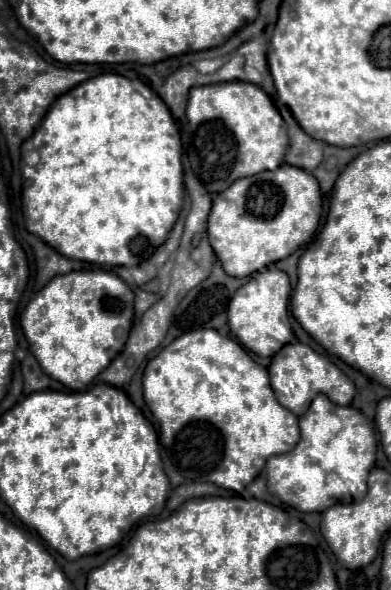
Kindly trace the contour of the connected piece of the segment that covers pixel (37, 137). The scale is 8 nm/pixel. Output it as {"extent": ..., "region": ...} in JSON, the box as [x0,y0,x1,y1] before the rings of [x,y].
{"extent":[22,75,183,267],"region":[[[99,75],[89,81],[79,83],[65,95],[61,95],[33,133],[23,143],[23,153],[25,151],[39,151],[41,161],[35,167],[23,167],[23,175],[31,181],[31,187],[23,192],[22,208],[25,217],[25,225],[29,232],[39,235],[45,243],[55,247],[61,255],[69,259],[79,259],[87,263],[99,263],[99,265],[125,265],[125,267],[137,267],[143,259],[147,259],[163,241],[167,239],[167,233],[173,229],[181,205],[183,205],[183,167],[181,167],[181,135],[178,123],[173,119],[169,107],[159,99],[159,96],[138,79],[130,80],[121,77],[121,75]]]}

